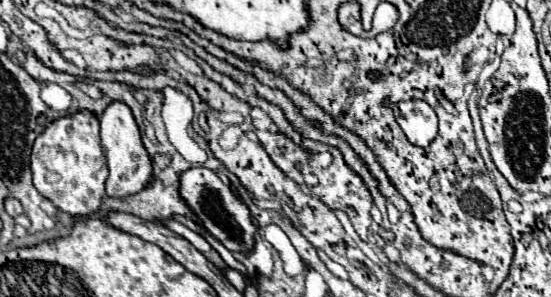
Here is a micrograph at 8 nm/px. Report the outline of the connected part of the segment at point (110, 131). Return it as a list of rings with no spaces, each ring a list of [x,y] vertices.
[[[112,100],[106,110],[100,114],[100,136],[102,146],[106,150],[106,160],[110,168],[110,176],[106,180],[106,194],[108,196],[128,196],[140,192],[152,180],[152,162],[142,146],[140,128],[134,120],[134,114],[126,102]]]

